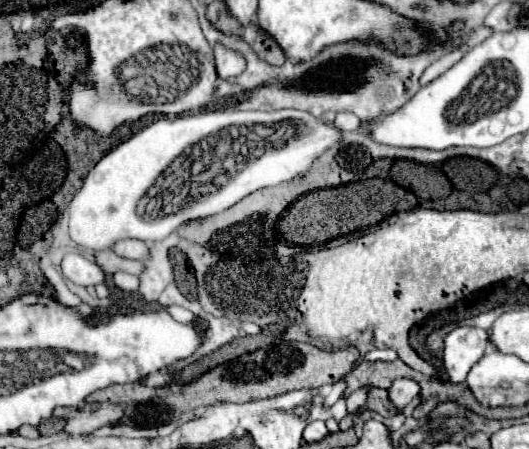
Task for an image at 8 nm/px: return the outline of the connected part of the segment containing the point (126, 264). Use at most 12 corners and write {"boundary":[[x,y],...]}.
{"boundary":[[112,250],[96,254],[96,264],[114,274],[118,270],[140,274],[142,260],[130,260]]}

